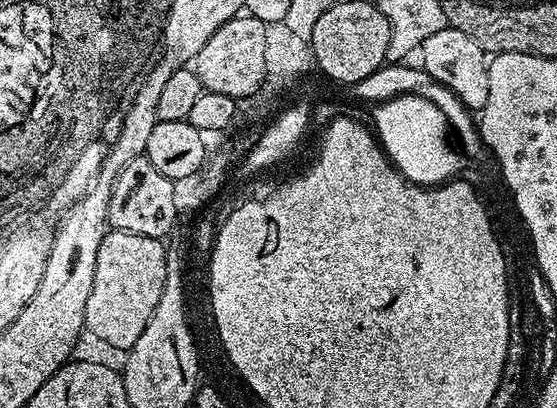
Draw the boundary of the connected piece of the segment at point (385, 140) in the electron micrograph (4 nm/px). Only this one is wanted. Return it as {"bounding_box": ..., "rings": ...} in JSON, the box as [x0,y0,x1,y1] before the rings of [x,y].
{"bounding_box":[373,94,464,186],"rings":[[[415,94],[396,95],[373,106],[374,133],[392,165],[409,182],[435,186],[447,182],[464,164],[461,150],[455,145],[444,113]]]}

